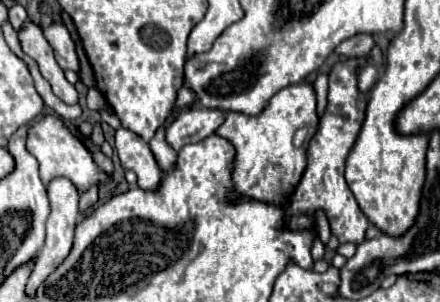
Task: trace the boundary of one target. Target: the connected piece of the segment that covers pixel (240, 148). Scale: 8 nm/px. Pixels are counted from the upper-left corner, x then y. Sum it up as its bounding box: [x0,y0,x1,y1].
[216,84,318,208]

